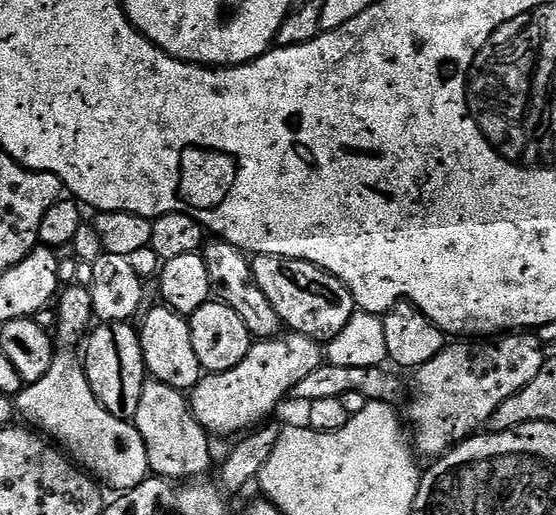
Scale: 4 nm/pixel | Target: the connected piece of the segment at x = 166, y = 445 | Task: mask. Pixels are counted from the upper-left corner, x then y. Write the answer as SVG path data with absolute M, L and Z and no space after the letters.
M149 378L139 394L139 410L135 417L138 433L147 448L149 471L174 482L193 482L213 464L209 453L210 433L198 422L186 393L175 390L163 382Z

